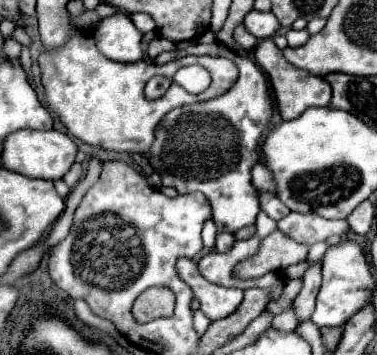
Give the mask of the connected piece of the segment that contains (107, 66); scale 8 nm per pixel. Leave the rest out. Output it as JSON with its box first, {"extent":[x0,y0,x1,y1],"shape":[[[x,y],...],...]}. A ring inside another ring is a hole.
{"extent":[40,30,238,154],"shape":[[[74,30],[68,44],[62,46],[58,52],[42,52],[40,68],[42,68],[42,84],[44,84],[46,102],[58,114],[58,118],[62,120],[62,124],[68,128],[72,136],[76,136],[78,140],[90,146],[98,146],[98,148],[114,150],[114,152],[128,152],[128,154],[148,152],[148,148],[152,146],[154,130],[158,122],[172,108],[222,96],[226,88],[230,88],[236,82],[236,76],[238,76],[238,68],[236,64],[232,64],[232,60],[214,58],[214,56],[184,56],[164,66],[150,64],[144,60],[136,64],[114,62],[102,56],[94,44],[94,38],[80,30]],[[186,64],[200,64],[210,72],[212,84],[208,90],[204,90],[202,94],[190,94],[174,82],[176,70]],[[156,74],[166,76],[172,84],[164,96],[156,100],[148,100],[144,96],[144,86]]]}

